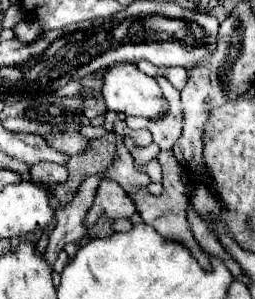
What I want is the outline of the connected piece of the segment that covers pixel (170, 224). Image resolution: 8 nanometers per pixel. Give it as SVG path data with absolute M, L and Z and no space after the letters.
M160 151L156 159L158 159L158 163L162 165L162 173L164 173L164 179L162 179L164 191L162 191L162 195L154 197L154 195L148 193L146 187L140 187L138 191L128 193L128 197L132 199L132 203L134 203L134 207L136 207L136 213L142 217L144 223L156 227L156 231L158 231L160 235L168 235L170 239L176 239L176 241L184 243L186 247L190 247L192 253L194 253L194 257L200 261L200 265L202 265L204 269L210 269L208 255L206 255L206 253L200 249L200 245L194 241L194 237L192 237L192 233L190 233L190 227L188 227L188 221L186 221L186 205L188 205L188 199L186 199L186 195L184 195L186 187L180 183L180 173L182 173L182 169L180 169L180 165L176 165L176 159L172 157L170 151Z

